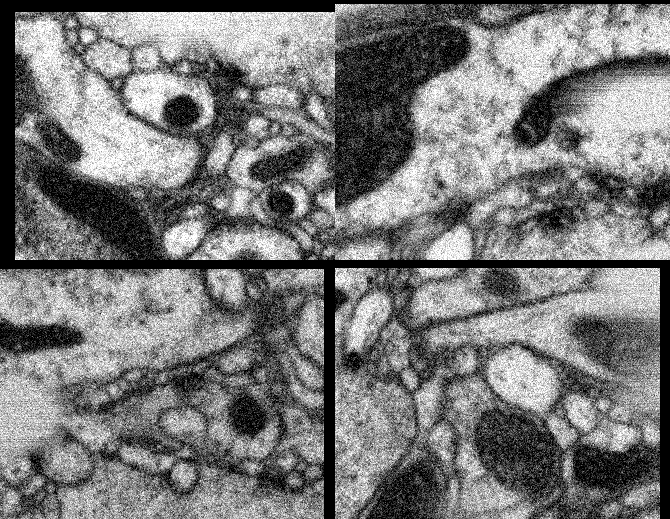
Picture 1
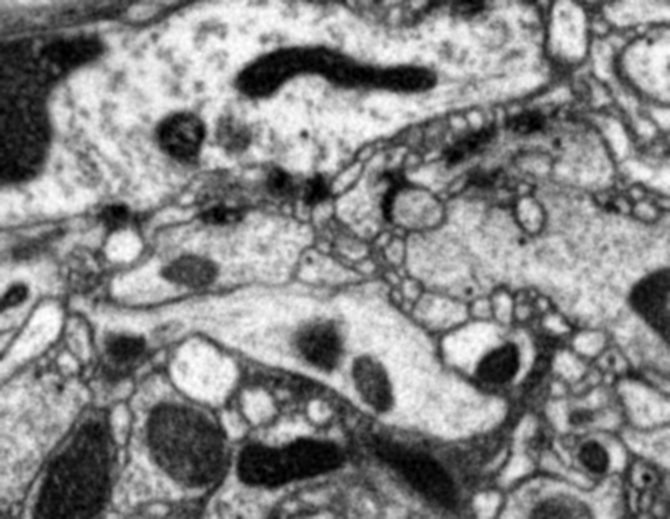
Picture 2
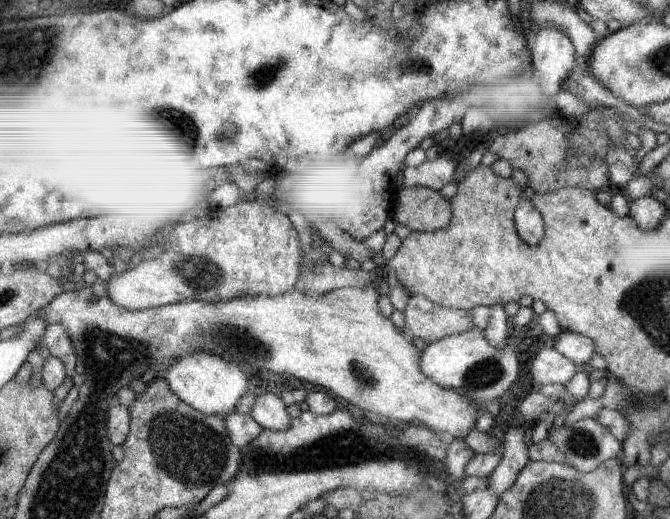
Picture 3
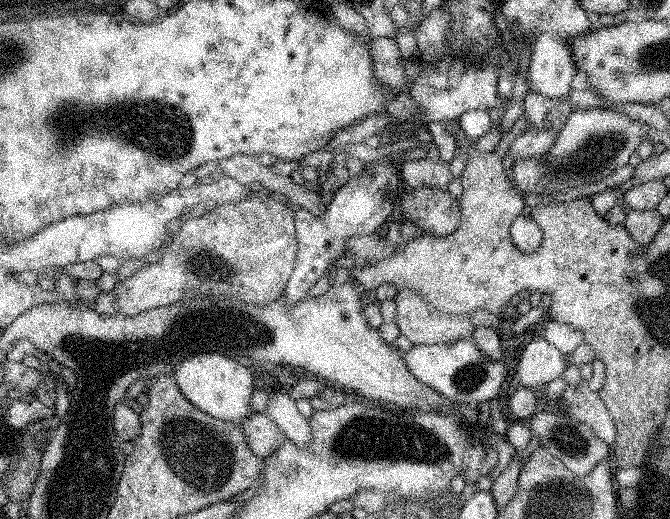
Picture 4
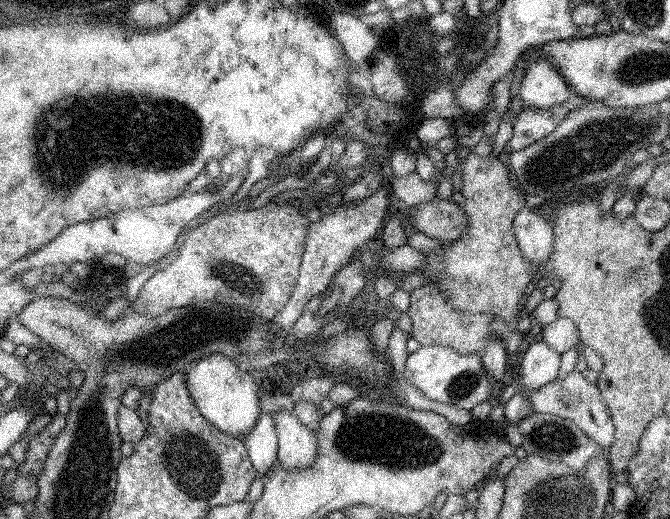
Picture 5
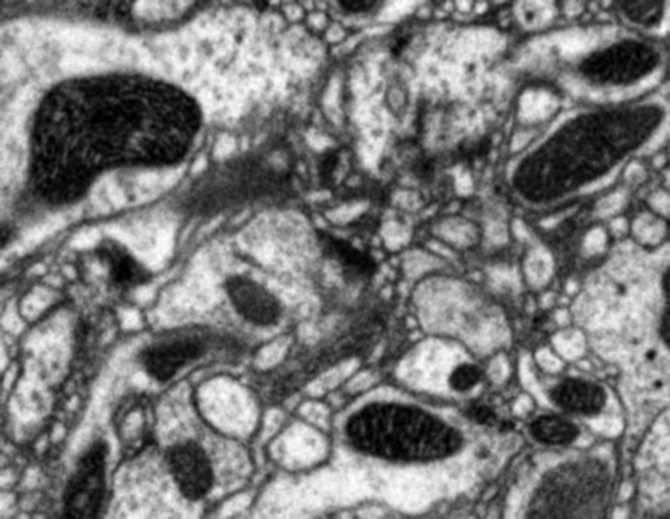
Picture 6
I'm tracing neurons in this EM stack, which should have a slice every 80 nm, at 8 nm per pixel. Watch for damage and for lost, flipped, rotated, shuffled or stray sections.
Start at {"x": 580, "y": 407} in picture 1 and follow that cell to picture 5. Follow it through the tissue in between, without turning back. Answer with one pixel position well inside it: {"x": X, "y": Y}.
{"x": 298, "y": 449}

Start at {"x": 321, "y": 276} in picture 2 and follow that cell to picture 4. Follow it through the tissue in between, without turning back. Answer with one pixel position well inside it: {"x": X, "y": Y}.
{"x": 650, "y": 305}

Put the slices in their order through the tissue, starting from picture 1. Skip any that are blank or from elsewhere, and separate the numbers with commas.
1, 2, 3, 4, 5, 6

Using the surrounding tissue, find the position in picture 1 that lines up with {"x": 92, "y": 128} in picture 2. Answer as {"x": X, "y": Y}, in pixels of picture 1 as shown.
{"x": 441, "y": 128}

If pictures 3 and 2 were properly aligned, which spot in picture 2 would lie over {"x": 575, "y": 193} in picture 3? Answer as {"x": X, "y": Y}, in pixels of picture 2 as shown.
{"x": 579, "y": 198}

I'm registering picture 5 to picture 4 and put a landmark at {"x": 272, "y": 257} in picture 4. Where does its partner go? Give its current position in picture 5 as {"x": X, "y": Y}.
{"x": 278, "y": 260}

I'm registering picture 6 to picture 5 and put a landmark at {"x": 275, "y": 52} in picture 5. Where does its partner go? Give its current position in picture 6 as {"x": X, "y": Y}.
{"x": 278, "y": 50}

